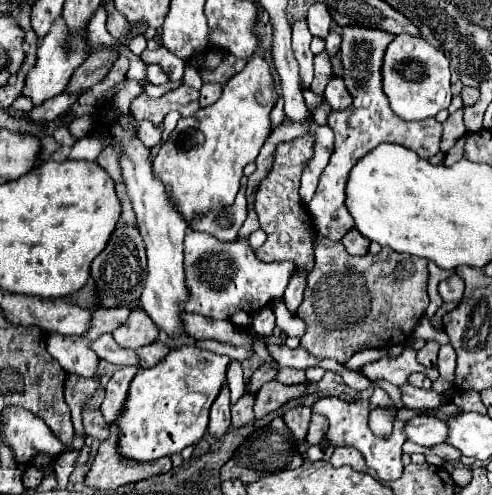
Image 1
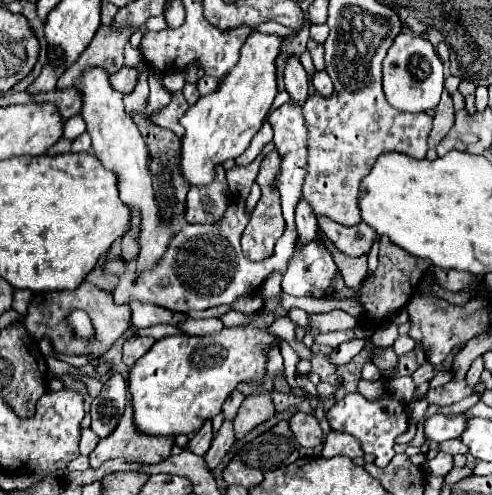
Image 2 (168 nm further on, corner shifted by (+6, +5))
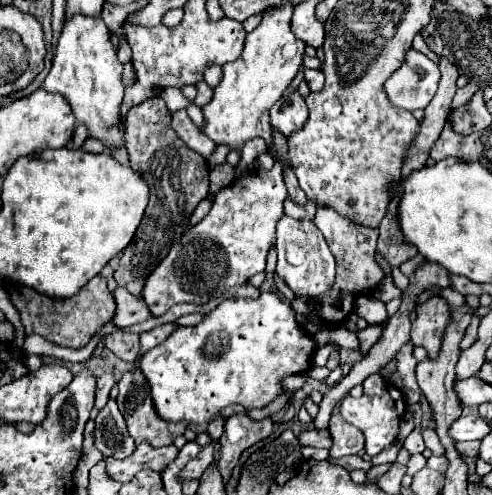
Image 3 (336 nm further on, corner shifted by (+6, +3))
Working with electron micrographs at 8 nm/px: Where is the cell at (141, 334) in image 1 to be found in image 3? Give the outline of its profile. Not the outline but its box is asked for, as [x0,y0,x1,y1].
[2,275,116,347]

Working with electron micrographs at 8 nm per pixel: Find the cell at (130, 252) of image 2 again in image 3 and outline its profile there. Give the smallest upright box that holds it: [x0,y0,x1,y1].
[114,97,208,297]

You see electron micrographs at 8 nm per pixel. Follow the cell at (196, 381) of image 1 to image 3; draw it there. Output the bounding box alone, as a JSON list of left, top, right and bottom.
[138,293,316,423]

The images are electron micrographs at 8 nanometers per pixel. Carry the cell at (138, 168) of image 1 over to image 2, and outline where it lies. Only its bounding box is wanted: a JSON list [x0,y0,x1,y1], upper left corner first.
[76,69,174,275]

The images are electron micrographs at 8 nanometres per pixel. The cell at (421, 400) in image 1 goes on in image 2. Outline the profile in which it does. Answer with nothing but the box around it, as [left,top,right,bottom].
[422,379,476,405]

